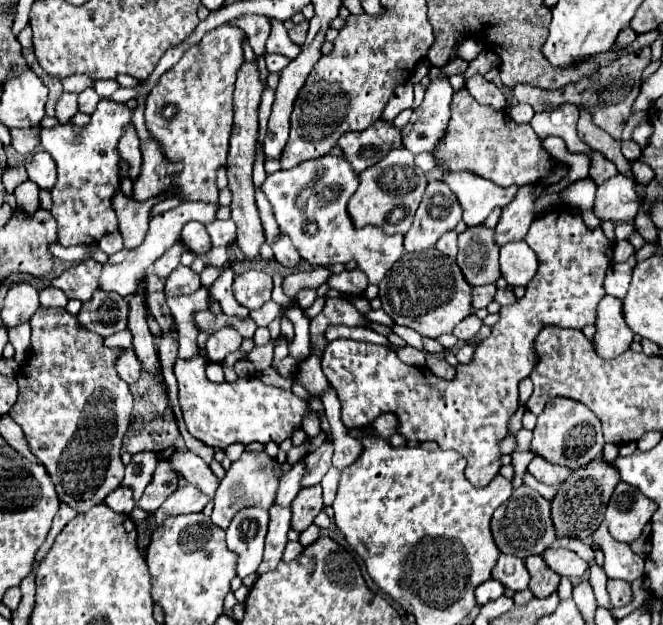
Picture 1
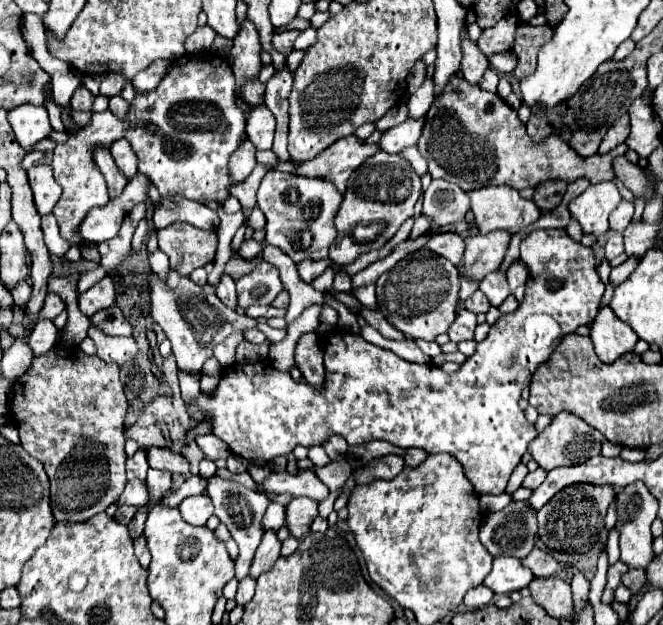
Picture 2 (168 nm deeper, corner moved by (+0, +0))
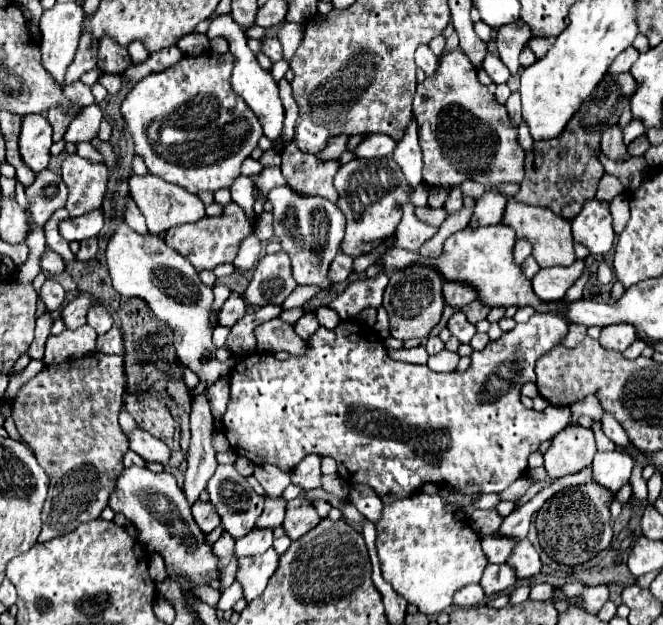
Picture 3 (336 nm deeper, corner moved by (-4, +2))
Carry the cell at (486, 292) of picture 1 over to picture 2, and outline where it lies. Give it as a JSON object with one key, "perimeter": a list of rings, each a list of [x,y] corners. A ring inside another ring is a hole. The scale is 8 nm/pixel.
{"perimeter":[[[476,290],[476,292],[464,302],[464,308],[470,310],[470,312],[474,312],[474,314],[486,314],[486,312],[490,310],[490,302],[488,302],[488,298],[486,298],[480,290]]]}

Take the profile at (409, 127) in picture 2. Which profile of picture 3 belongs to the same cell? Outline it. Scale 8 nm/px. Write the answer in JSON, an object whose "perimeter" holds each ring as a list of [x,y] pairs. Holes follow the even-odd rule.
{"perimeter":[[[370,134],[356,148],[358,158],[382,158],[392,154],[396,148],[396,140],[388,134]]]}

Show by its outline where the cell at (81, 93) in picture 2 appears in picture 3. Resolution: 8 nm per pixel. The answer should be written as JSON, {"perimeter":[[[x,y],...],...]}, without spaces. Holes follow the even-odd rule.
{"perimeter":[[[80,80],[64,86],[64,94],[66,94],[72,102],[76,102],[76,104],[80,104],[80,106],[90,106],[90,104],[94,104],[94,96],[92,96],[90,86],[86,86],[86,84],[80,82]]]}

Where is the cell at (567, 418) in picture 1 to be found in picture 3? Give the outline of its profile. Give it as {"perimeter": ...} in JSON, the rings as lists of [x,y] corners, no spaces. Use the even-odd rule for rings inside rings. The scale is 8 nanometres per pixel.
{"perimeter":[[[566,426],[558,432],[544,454],[548,478],[560,478],[592,464],[596,454],[594,432],[582,426]]]}

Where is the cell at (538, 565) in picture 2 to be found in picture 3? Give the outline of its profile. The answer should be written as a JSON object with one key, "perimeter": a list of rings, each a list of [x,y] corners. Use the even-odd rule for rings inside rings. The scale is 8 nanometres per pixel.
{"perimeter":[[[524,538],[524,542],[520,542],[512,556],[508,558],[508,564],[514,566],[518,578],[532,578],[536,574],[540,574],[542,570],[542,562],[540,562],[540,556],[536,552],[536,548],[528,542],[528,538]]]}

